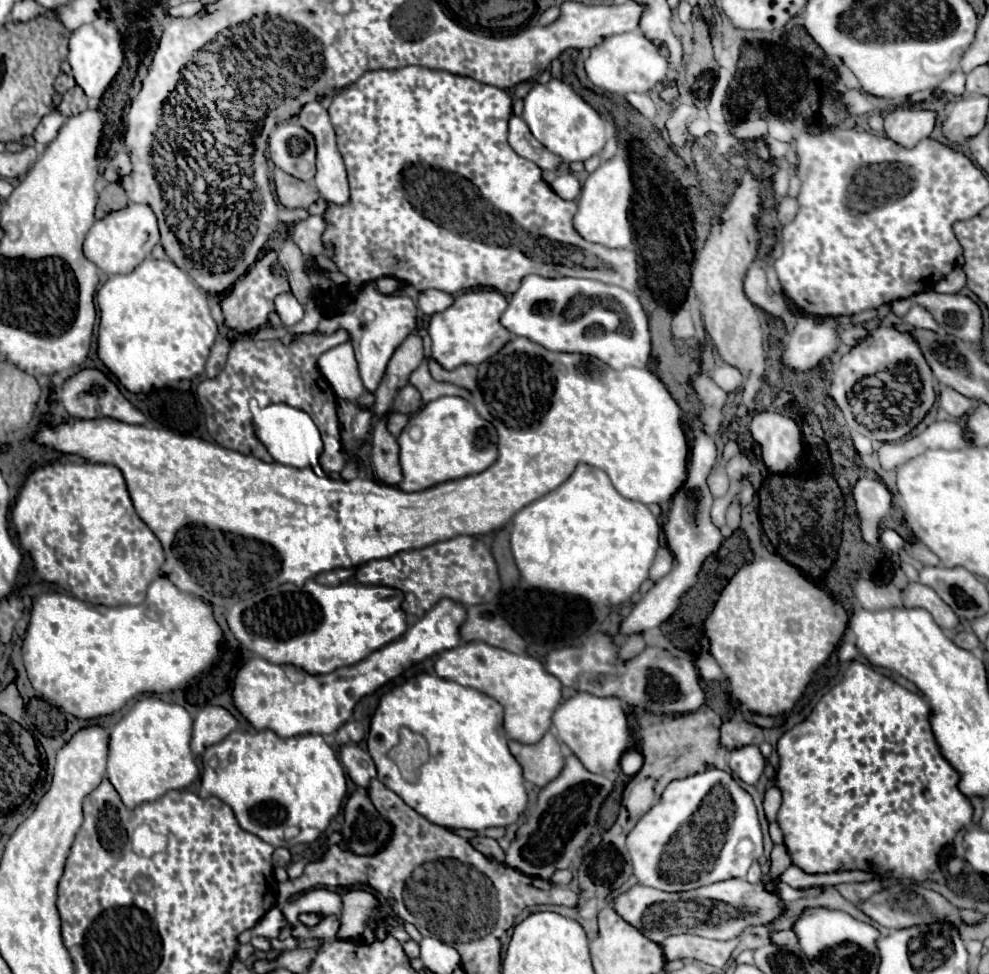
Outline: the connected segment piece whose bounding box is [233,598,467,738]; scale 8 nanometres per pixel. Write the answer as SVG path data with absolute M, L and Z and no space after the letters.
M443 598L433 608L435 610L425 612L425 616L415 622L401 640L373 652L365 662L337 668L329 674L307 674L293 664L277 666L261 658L251 658L235 678L233 702L257 730L269 728L283 738L299 734L333 734L345 720L351 718L355 702L361 696L373 694L379 686L399 676L415 660L425 660L459 644L459 626L467 616L465 606L453 602L451 598Z

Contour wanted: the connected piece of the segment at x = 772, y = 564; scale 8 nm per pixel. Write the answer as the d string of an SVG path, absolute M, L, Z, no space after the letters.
M759 558L737 570L723 588L703 628L711 642L711 656L733 686L733 698L755 714L779 716L795 706L809 684L809 674L815 672L835 650L837 642L843 638L847 620L849 616L843 604L837 602L821 584L805 578L785 560Z

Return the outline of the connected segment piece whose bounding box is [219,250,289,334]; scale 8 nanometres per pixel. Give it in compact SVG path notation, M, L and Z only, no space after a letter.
M271 250L267 252L261 260L257 260L249 272L243 276L243 280L237 280L235 286L227 292L227 296L223 296L219 302L221 302L221 308L223 308L223 314L225 314L225 324L237 332L243 332L243 334L249 334L249 332L255 332L261 324L267 324L267 314L273 312L273 300L277 294L281 292L287 292L289 290L289 284L285 278L279 278L279 276L273 276L271 274L271 264L277 260L277 254Z

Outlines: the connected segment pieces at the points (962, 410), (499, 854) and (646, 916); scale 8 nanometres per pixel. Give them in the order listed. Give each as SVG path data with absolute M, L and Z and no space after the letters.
M941 388L939 400L941 400L941 408L953 418L963 418L969 412L969 408L973 406L973 400L959 396L959 392L955 392L953 388Z
M477 836L477 838L471 840L471 842L473 842L473 846L479 848L487 858L503 862L503 850L501 850L501 846L497 844L497 840L487 838L487 836Z
M733 878L687 892L663 892L637 884L615 900L615 910L653 942L663 942L667 936L675 934L731 940L751 924L767 924L775 920L781 914L781 902L779 896L765 892L761 884L747 884L747 880Z

